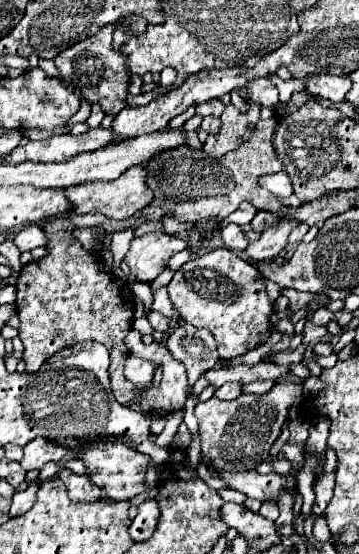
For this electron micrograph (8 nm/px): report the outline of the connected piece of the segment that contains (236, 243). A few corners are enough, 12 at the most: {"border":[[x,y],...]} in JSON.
{"border":[[234,223],[222,227],[224,247],[244,251],[244,231]]}

